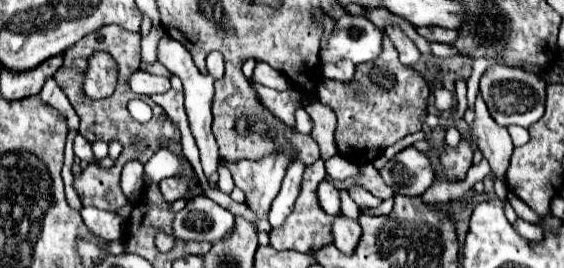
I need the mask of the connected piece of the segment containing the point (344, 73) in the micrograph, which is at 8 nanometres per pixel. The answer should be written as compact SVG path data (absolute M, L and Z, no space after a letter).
M335 61L323 65L323 75L327 79L339 79L339 81L351 81L353 79L355 65L351 61Z

